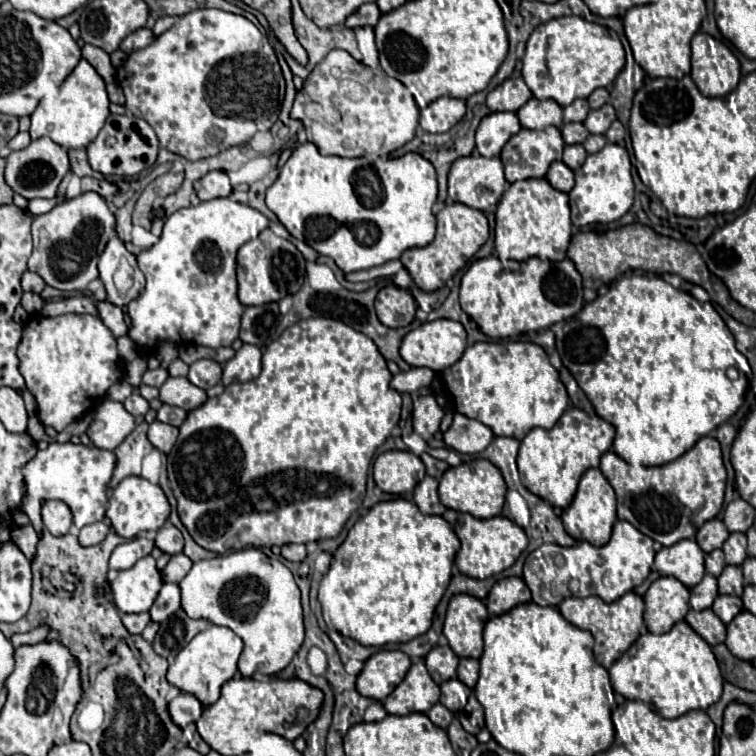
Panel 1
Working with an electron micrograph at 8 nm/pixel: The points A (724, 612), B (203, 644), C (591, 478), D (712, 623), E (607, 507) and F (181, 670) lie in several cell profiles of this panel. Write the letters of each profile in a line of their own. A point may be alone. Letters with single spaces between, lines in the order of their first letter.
A
B F
C E
D

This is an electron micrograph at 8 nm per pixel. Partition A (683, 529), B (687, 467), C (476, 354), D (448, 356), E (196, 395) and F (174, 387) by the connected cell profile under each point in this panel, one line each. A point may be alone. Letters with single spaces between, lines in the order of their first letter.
A B
C
D
E F

